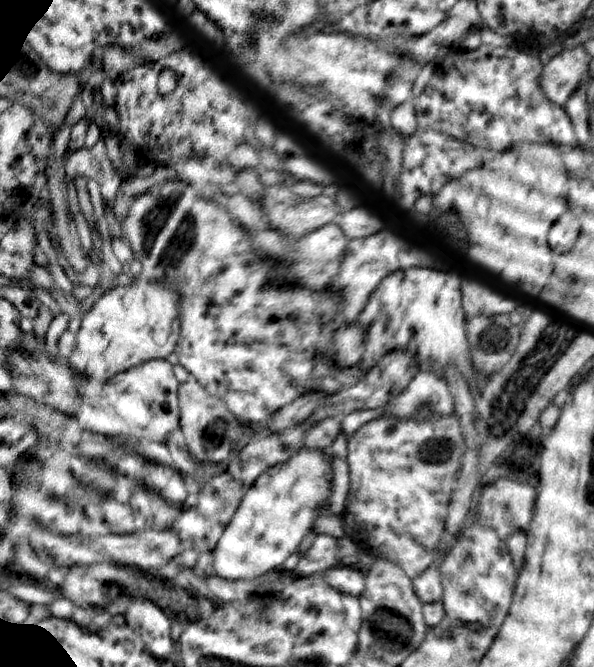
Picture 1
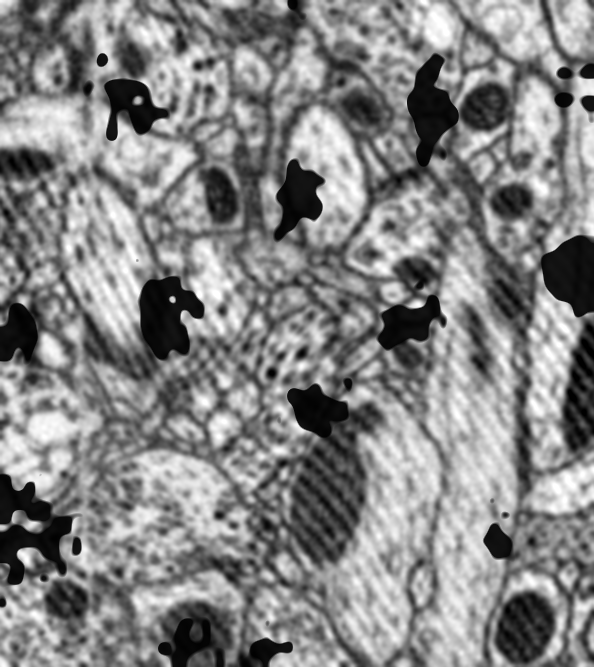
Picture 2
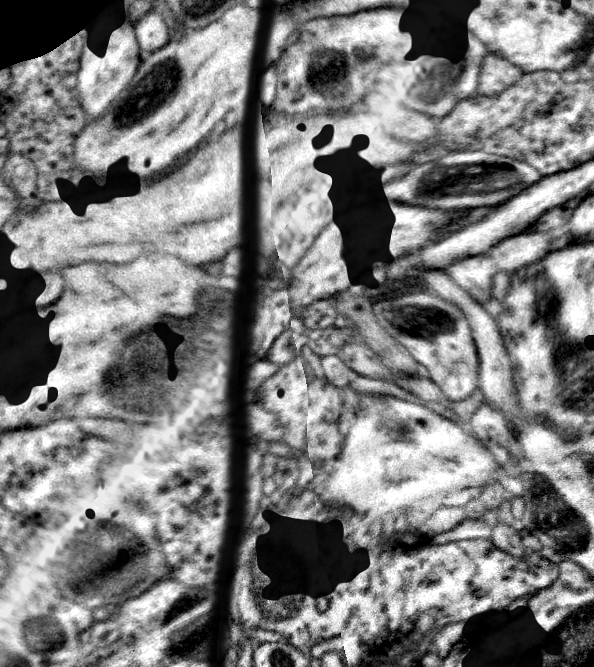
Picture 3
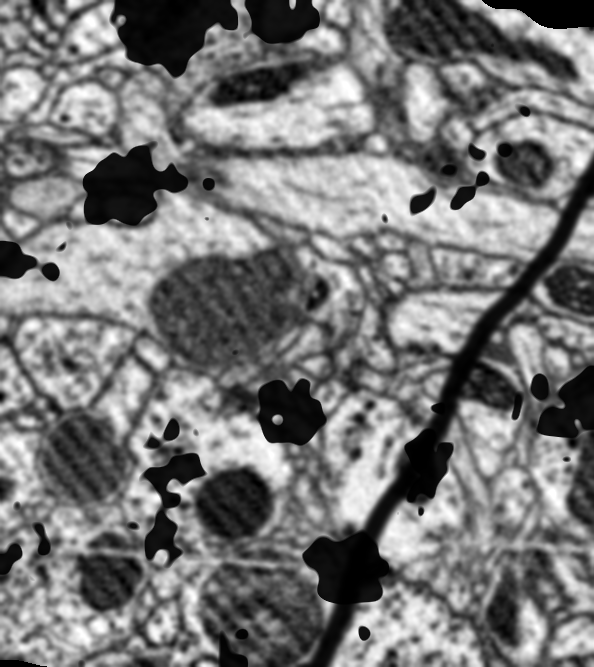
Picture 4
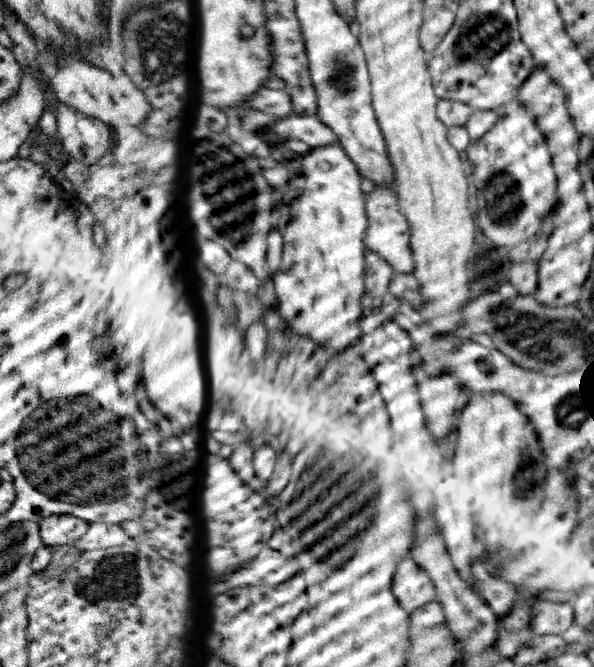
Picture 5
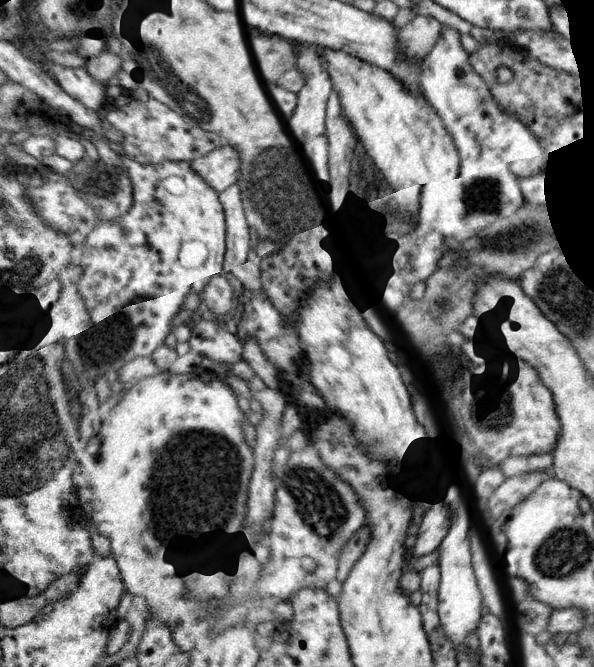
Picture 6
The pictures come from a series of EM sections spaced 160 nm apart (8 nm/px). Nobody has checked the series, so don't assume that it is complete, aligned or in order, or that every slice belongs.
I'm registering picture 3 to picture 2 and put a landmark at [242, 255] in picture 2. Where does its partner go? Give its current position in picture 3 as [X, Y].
[367, 325]

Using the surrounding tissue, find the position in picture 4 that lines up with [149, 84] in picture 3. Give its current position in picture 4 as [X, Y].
[315, 64]

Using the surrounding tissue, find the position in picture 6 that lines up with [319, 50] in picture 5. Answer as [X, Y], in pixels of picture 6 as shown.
[458, 612]

